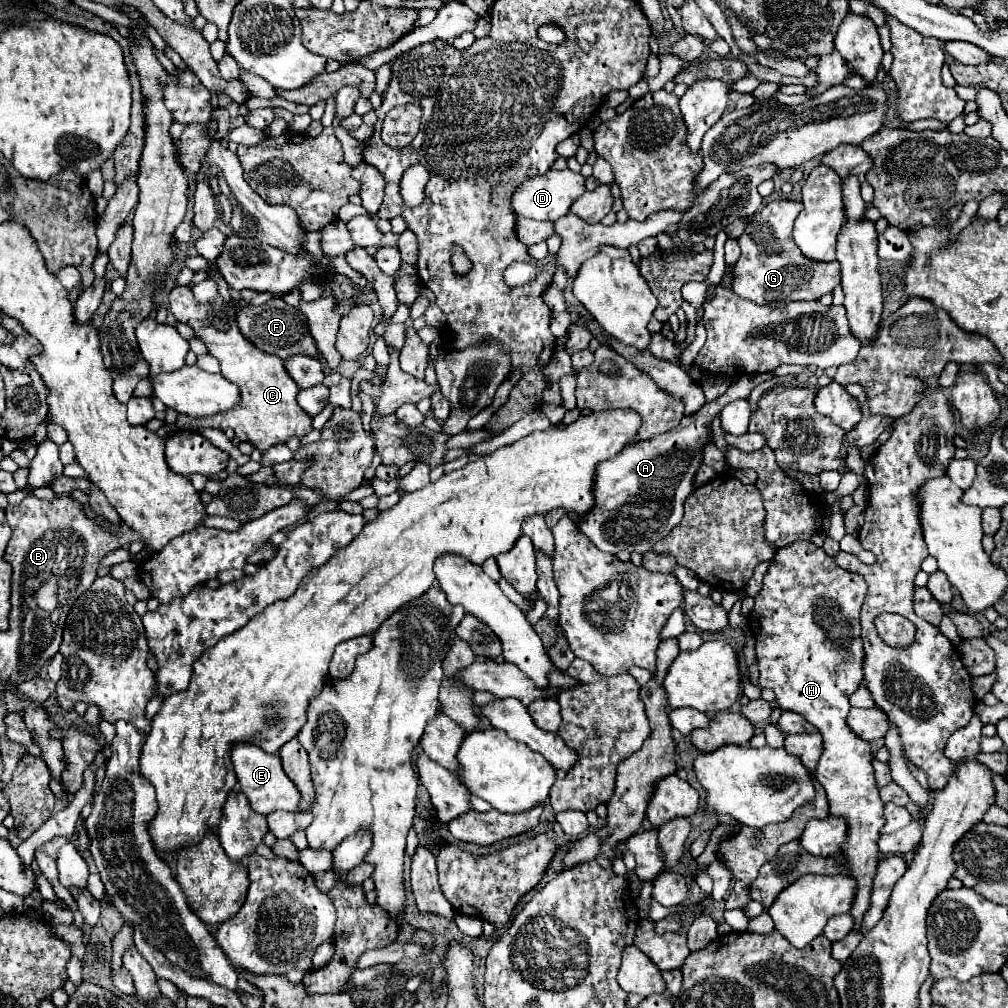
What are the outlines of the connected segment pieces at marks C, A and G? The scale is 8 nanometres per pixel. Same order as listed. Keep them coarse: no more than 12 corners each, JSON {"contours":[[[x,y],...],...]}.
{"contours":[[[170,291],[170,311],[204,341],[240,405],[180,429],[232,429],[260,451],[302,439],[312,417],[280,357],[242,337],[220,295]],[[772,375],[740,377],[672,431],[596,469],[576,519],[604,553],[642,555],[682,519],[712,417]],[[800,201],[748,217],[738,297],[776,309],[840,285],[838,261],[806,261],[792,239]]]}

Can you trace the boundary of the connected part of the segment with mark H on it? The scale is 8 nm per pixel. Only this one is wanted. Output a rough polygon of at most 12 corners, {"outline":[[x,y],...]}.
{"outline":[[812,541],[776,551],[748,625],[758,685],[822,733],[850,823],[860,931],[884,803],[846,725],[866,583]]}

